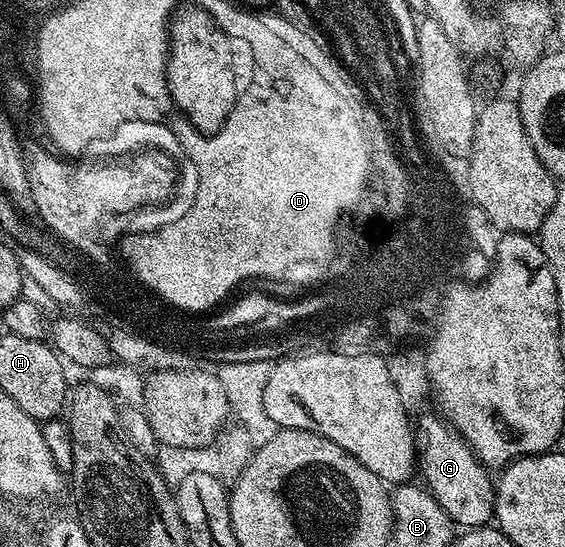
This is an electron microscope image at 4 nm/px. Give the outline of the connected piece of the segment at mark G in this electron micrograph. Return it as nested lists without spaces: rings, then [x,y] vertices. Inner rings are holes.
[[[435,413],[424,414],[420,423],[414,426],[414,445],[418,451],[418,474],[421,474],[423,485],[428,493],[434,496],[440,507],[451,516],[453,523],[460,528],[475,528],[486,526],[493,521],[496,505],[496,492],[493,475],[486,469],[484,463],[479,462],[471,446],[448,425],[443,417]]]

